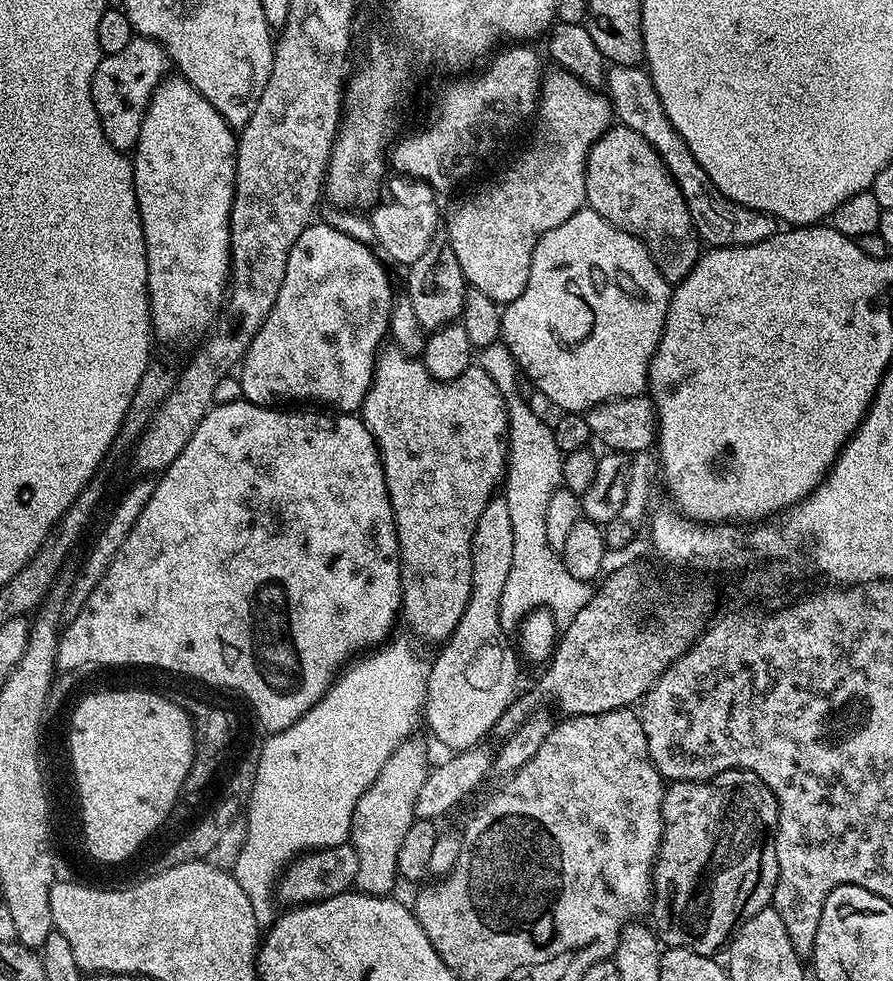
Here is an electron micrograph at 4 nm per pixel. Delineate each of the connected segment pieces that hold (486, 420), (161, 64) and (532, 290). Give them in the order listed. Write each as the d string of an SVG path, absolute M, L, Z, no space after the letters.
M399 350L385 351L377 359L376 372L372 375L372 385L364 399L362 419L367 428L372 431L376 445L380 448L380 461L384 464L384 477L388 483L388 497L392 510L396 513L396 537L400 543L400 594L402 597L402 620L408 623L408 628L420 640L428 644L443 645L458 626L462 614L468 605L472 589L472 539L482 512L497 495L502 481L505 479L506 461L508 459L508 414L504 404L504 396L491 377L490 371L482 370L479 366L467 368L457 380L440 383L426 370L426 366L416 358L405 356Z
M137 34L133 35L126 50L113 56L101 55L92 79L92 101L106 138L120 152L135 149L142 130L142 118L152 102L152 93L169 75L168 68L170 59L163 45Z
M583 207L575 212L562 226L550 230L538 242L534 250L534 262L530 270L530 278L526 282L526 290L514 303L507 305L502 312L502 340L508 343L508 348L520 359L519 367L528 371L530 379L536 383L536 388L552 404L564 408L565 413L587 413L595 404L603 404L605 400L623 400L629 396L641 395L648 386L648 367L656 352L658 342L662 338L662 330L668 313L668 302L672 299L673 289L662 278L658 265L652 263L652 255L644 241L639 240L630 232L624 232L615 224L606 222L590 207Z

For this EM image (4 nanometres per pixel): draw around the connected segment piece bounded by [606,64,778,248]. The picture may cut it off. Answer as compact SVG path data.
M621 64L609 67L606 72L606 94L612 102L612 109L617 121L623 127L629 128L633 133L642 134L651 144L656 155L662 158L662 162L668 167L667 175L674 178L674 182L680 187L680 197L683 199L690 213L691 220L696 223L696 232L701 241L712 248L745 248L747 244L757 244L763 240L771 240L778 231L778 221L774 216L768 216L753 208L742 206L734 202L706 174L706 170L694 158L694 154L681 141L680 135L674 130L662 102L658 98L658 90L652 84L652 77L648 75L643 67L624 67Z

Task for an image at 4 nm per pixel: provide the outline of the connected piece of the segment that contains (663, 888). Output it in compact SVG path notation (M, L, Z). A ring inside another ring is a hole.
M729 768L715 773L713 780L678 780L669 783L664 789L662 798L662 818L664 833L660 839L660 850L656 854L656 862L652 866L652 901L651 911L656 912L655 931L658 933L661 945L668 948L685 948L694 950L703 956L715 957L716 951L723 949L729 943L730 937L737 927L744 924L751 916L758 914L772 903L772 895L778 882L778 858L776 857L776 842L774 829L778 823L776 796L768 787L753 774L742 768Z

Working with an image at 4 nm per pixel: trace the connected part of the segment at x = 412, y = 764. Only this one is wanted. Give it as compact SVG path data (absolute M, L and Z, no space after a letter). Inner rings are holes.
M406 739L397 746L394 754L386 758L386 766L382 766L378 778L358 798L358 806L354 806L350 831L350 851L358 854L354 888L367 896L387 896L398 883L398 850L406 830L417 820L416 799L430 771L428 752L423 742L416 739Z

